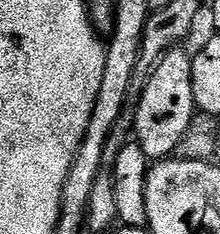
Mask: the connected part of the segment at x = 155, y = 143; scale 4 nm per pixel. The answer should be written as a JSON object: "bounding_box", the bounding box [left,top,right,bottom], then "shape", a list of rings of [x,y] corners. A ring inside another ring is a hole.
{"bounding_box":[135,47,198,159],"shape":[[[184,47],[171,48],[149,72],[143,82],[144,90],[140,93],[140,102],[136,105],[136,137],[135,144],[146,151],[149,159],[168,159],[173,156],[182,143],[182,135],[186,135],[186,127],[190,127],[190,119],[198,112],[194,103],[194,83],[192,82],[192,58]]]}

